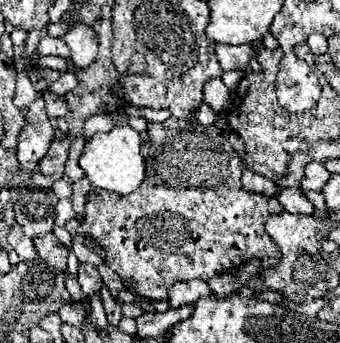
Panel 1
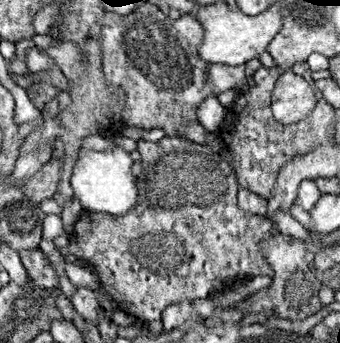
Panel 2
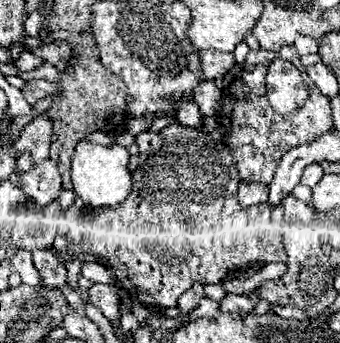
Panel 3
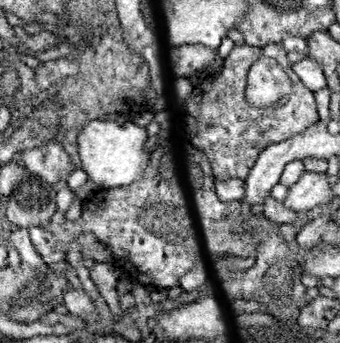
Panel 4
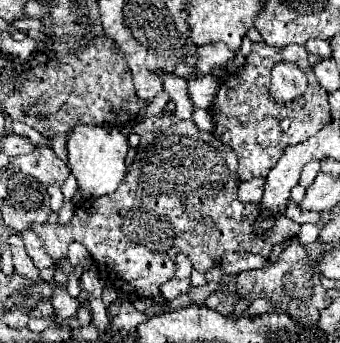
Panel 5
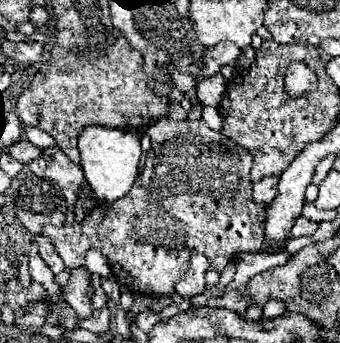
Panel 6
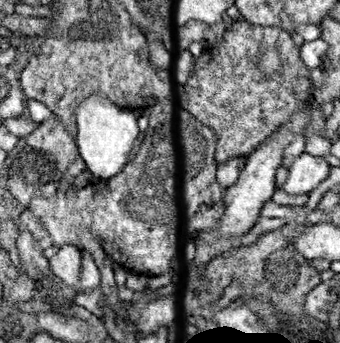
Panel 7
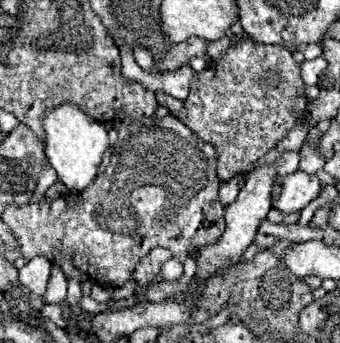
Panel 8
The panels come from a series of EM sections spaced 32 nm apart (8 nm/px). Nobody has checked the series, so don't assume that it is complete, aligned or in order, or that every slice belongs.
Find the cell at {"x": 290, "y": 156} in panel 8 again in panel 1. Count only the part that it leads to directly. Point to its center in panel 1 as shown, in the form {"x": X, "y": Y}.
{"x": 316, "y": 176}

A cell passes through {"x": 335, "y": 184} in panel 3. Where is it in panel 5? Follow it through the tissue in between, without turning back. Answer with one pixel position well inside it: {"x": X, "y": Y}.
{"x": 329, "y": 191}

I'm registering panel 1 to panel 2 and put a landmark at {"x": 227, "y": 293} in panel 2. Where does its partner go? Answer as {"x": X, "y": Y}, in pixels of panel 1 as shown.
{"x": 235, "y": 271}

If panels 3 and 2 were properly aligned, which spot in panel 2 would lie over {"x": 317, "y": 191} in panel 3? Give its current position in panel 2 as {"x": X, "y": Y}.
{"x": 312, "y": 214}

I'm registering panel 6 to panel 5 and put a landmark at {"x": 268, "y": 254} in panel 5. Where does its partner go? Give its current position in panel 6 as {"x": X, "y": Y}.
{"x": 285, "y": 252}

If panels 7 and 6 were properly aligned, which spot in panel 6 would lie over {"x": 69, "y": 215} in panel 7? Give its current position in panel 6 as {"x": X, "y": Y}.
{"x": 79, "y": 239}

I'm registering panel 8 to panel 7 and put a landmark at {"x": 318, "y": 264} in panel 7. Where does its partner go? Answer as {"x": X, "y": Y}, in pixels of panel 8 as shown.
{"x": 310, "y": 282}

